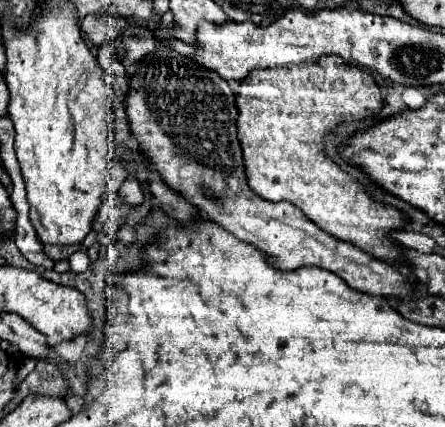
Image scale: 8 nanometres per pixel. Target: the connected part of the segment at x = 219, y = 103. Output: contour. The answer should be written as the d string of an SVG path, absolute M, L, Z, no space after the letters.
M162 45L154 53L142 57L132 75L126 115L140 151L162 175L164 183L184 193L182 197L198 207L210 221L270 255L278 269L288 271L316 265L370 295L410 297L410 281L402 273L394 269L392 273L382 271L376 267L378 261L368 257L362 249L354 249L354 253L346 257L346 243L318 229L296 205L288 201L266 201L248 187L236 127L236 97L218 73L210 73L210 69L202 69L194 59Z

